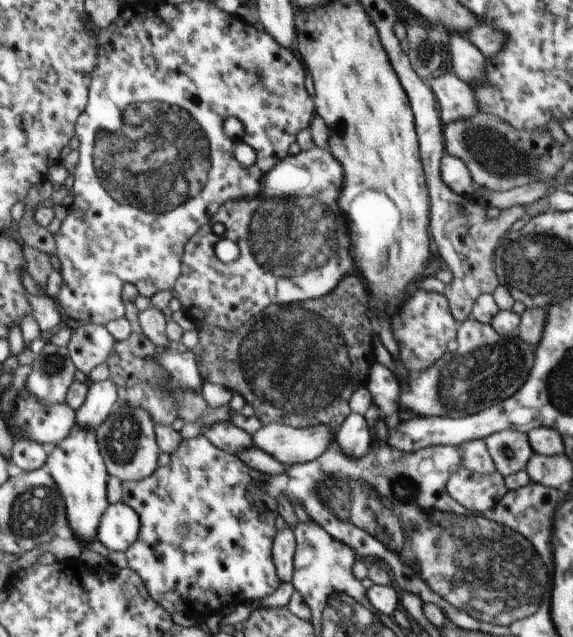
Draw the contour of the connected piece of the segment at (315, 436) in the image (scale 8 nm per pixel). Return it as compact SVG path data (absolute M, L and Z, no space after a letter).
M271 423L262 426L252 439L256 448L269 453L279 463L292 466L321 457L331 443L336 443L336 434L325 424L293 428Z

